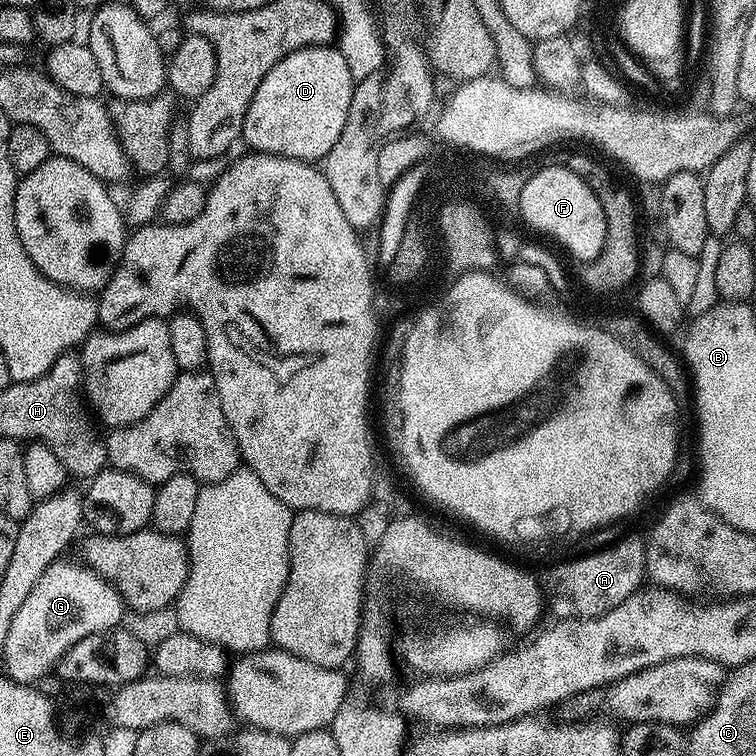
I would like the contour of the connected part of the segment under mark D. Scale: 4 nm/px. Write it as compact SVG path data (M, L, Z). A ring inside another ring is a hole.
M339 47L303 48L282 58L254 90L250 110L246 110L243 143L248 143L251 151L269 152L271 156L323 161L346 126L353 87L350 66L346 66Z

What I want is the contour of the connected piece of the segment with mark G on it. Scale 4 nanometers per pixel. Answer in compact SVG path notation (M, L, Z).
M58 559L48 567L34 590L30 590L26 602L22 602L18 614L14 614L14 622L10 622L6 646L2 649L3 671L15 684L39 685L43 676L55 673L62 654L76 642L82 642L90 634L103 637L121 627L120 619L126 615L126 609L116 587L83 563L68 559Z

